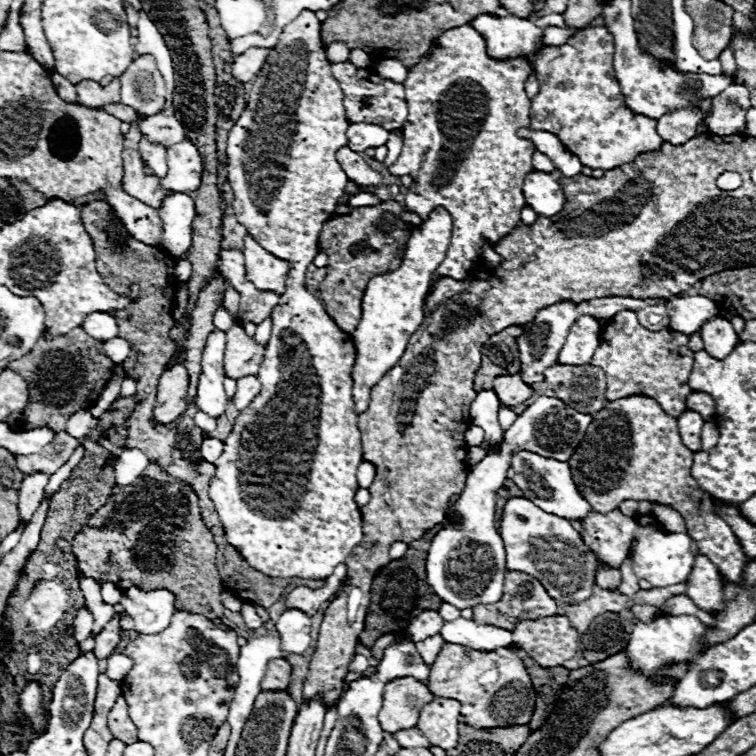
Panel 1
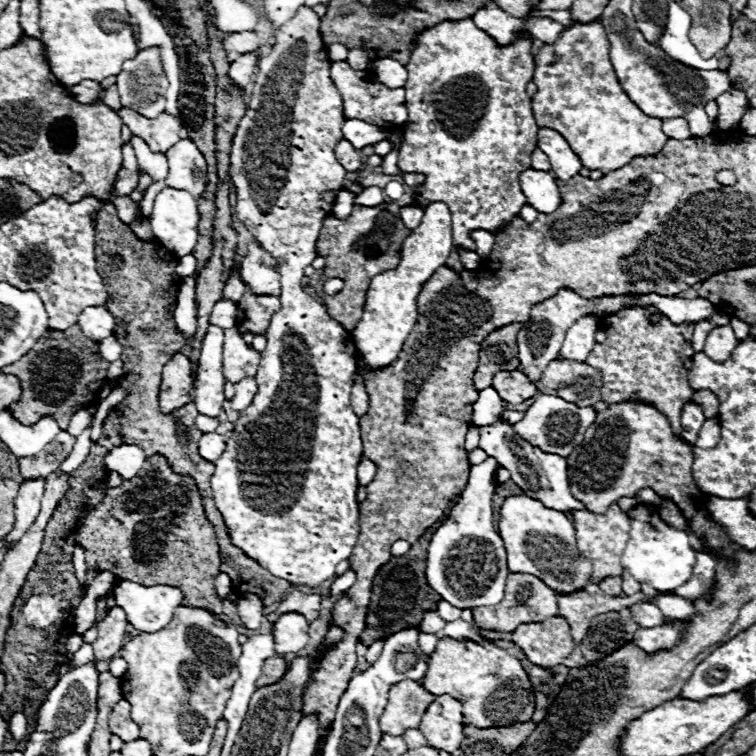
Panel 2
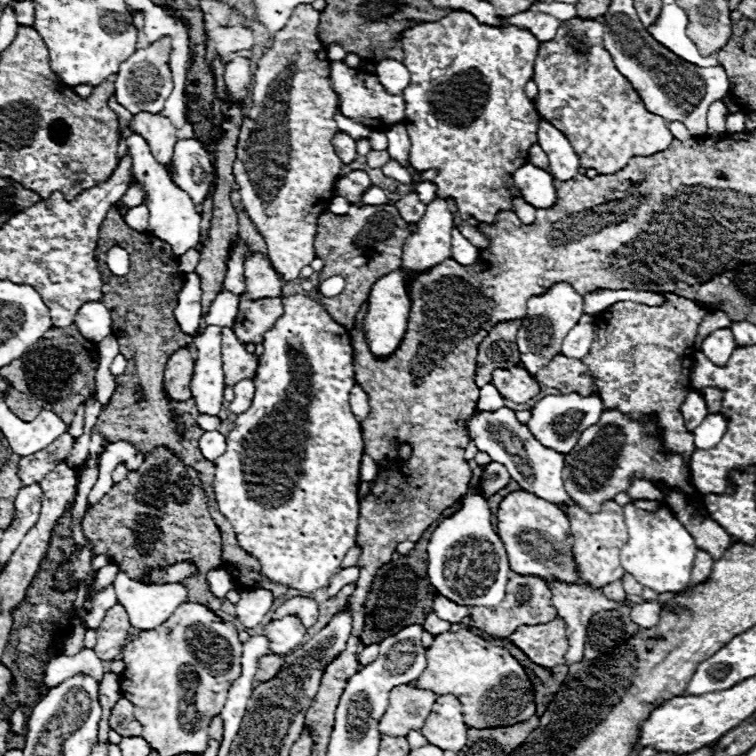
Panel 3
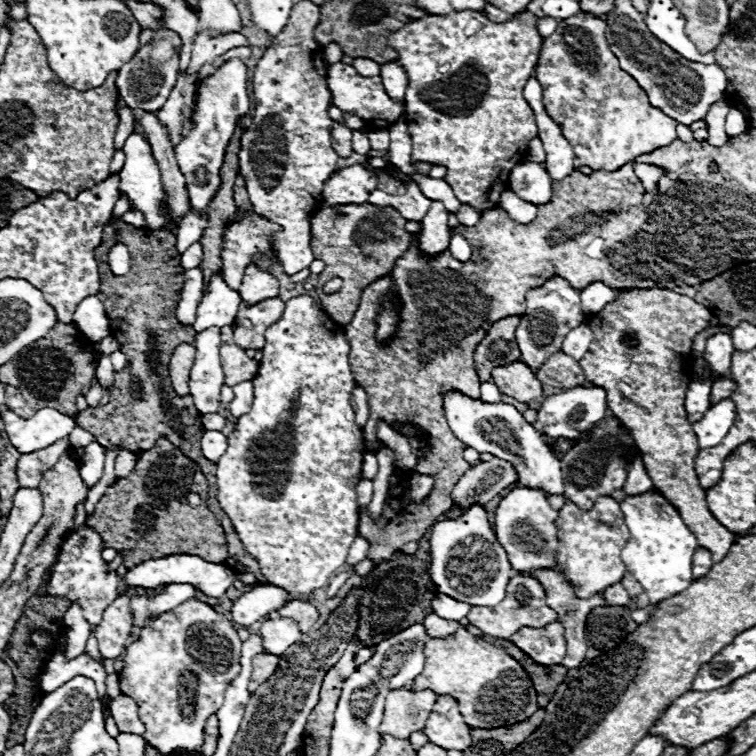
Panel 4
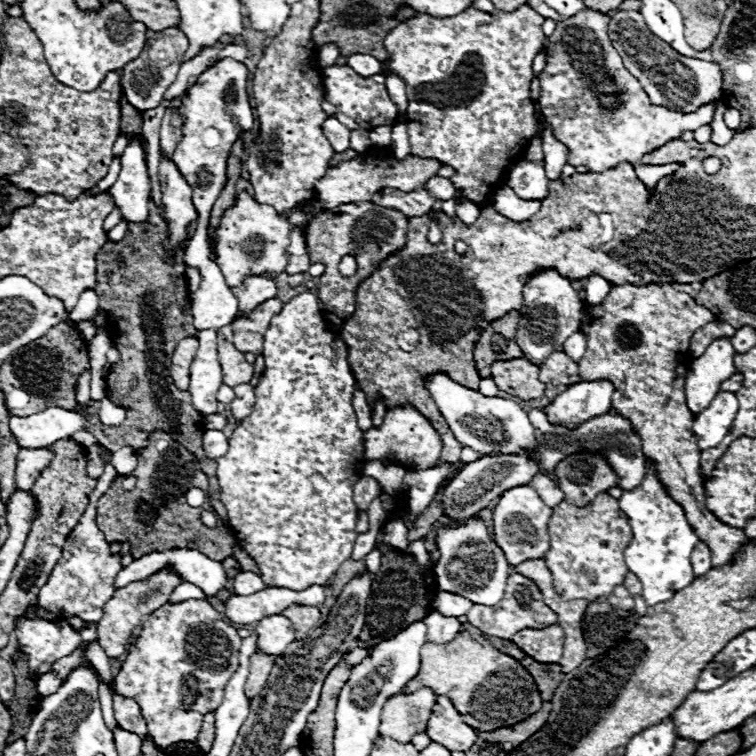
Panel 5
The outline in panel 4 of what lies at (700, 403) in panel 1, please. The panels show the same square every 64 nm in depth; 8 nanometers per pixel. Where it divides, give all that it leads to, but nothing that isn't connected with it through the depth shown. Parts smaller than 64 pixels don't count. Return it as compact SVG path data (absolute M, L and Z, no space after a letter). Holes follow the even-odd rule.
M724 378L724 380L718 380L712 388L712 404L716 404L716 400L722 400L722 396L730 396L736 388L736 382L732 378Z

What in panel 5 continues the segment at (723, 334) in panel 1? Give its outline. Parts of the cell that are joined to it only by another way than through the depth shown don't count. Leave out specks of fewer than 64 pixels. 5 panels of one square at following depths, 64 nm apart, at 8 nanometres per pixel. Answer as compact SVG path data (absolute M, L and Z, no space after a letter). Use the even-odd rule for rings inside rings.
M728 338L714 340L700 358L694 358L688 364L686 372L686 398L688 408L698 414L720 390L720 382L728 380L736 372L734 366L734 348Z

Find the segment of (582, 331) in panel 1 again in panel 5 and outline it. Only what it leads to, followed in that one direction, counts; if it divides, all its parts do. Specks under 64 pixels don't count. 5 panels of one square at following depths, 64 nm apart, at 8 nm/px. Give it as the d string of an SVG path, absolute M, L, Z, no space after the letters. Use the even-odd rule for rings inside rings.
M574 332L570 338L566 338L566 342L562 344L562 350L564 350L574 362L578 362L578 360L582 358L584 350L586 350L586 336L584 336L582 332Z

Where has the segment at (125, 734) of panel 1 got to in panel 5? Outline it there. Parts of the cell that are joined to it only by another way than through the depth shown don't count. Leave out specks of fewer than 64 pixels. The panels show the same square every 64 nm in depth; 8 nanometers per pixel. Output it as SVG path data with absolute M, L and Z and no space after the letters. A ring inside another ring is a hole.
M114 694L114 716L120 728L126 728L130 732L138 732L140 736L146 736L146 722L142 718L142 710L132 698L124 698Z

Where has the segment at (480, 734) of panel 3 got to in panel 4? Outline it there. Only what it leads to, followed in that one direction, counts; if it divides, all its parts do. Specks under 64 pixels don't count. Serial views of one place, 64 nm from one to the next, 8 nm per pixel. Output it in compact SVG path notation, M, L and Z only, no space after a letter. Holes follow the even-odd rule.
M540 708L538 712L534 712L534 716L530 716L524 722L518 722L514 726L494 728L494 730L472 730L472 738L474 740L498 740L502 744L518 746L528 738L528 734L532 734L542 724L544 716L546 716L546 708Z

